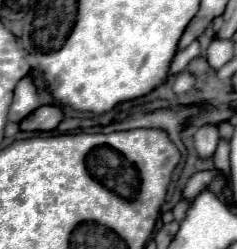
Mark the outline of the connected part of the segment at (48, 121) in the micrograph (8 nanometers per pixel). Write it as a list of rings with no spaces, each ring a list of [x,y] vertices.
[[[45,105],[35,109],[35,113],[31,113],[29,117],[25,117],[19,127],[21,131],[53,131],[63,119],[63,113],[53,107],[53,105]]]

